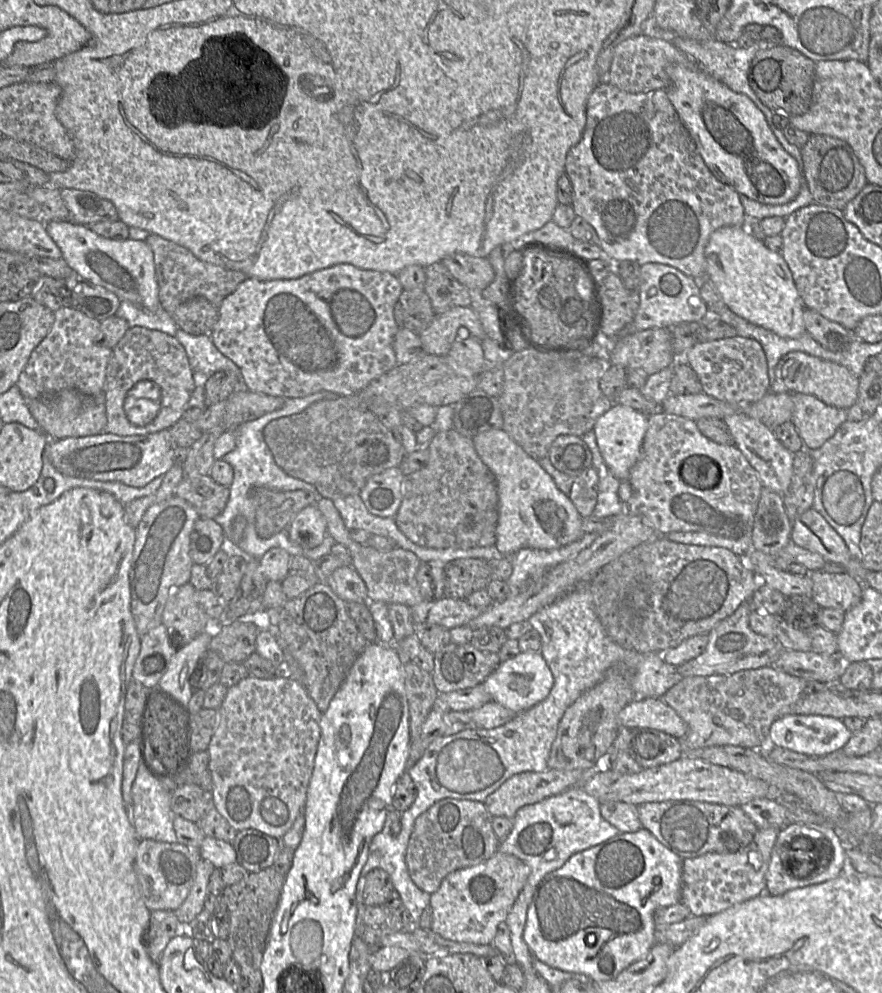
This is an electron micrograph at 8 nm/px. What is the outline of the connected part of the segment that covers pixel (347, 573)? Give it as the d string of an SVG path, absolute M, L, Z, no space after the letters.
M351 565L337 568L326 583L345 602L368 602L366 585Z

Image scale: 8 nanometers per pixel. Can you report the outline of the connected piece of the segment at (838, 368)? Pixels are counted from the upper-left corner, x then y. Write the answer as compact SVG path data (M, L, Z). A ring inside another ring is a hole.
M790 352L775 367L775 377L790 393L812 395L837 408L848 409L857 402L859 378L838 363L811 356L804 352Z

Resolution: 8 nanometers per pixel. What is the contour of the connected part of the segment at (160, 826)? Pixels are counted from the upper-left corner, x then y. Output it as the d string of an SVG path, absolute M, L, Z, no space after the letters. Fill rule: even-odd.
M140 762L132 786L135 832L140 839L177 843L171 793Z

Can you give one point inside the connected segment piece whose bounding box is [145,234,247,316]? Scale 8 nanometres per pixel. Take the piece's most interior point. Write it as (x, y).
(181, 276)

